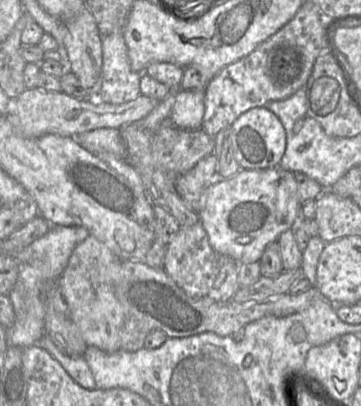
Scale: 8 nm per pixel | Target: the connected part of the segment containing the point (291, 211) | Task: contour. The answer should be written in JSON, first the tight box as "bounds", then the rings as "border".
{"bounds":[196,167,314,262],"border":[[[279,167],[240,170],[235,176],[210,185],[201,196],[199,209],[196,212],[213,249],[237,262],[259,261],[264,250],[275,242],[281,233],[291,230],[301,218],[302,204],[306,201],[314,201],[298,199],[295,173]]]}

